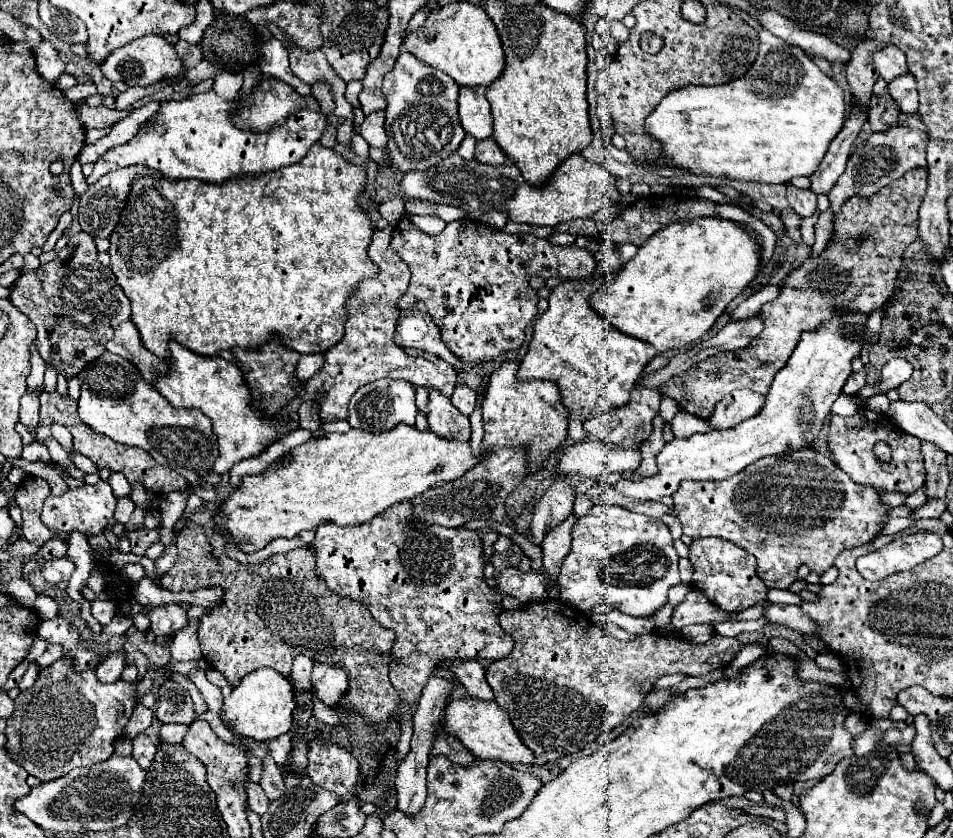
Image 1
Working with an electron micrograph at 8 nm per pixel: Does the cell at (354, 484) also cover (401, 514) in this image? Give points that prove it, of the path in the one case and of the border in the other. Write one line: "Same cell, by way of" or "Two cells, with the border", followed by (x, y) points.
Two cells, with the border (314, 531), (321, 524), (326, 523), (335, 523), (342, 527), (367, 523), (381, 512), (387, 511), (387, 508), (394, 507), (396, 503), (411, 501)

